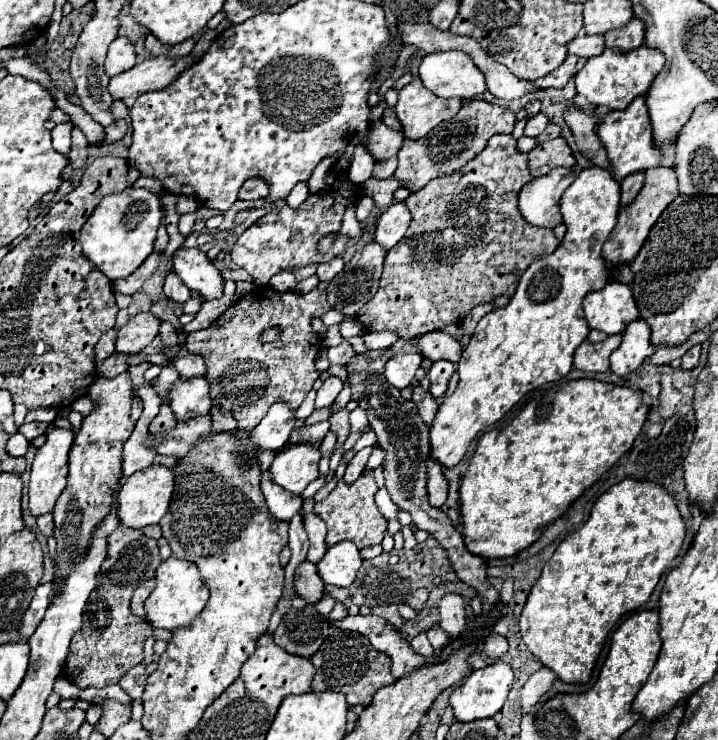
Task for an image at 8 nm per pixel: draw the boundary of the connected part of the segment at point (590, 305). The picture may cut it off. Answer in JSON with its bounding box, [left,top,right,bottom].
[583,282,639,334]

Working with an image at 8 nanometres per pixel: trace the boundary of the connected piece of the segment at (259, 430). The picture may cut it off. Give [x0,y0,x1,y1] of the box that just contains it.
[249,404,295,450]

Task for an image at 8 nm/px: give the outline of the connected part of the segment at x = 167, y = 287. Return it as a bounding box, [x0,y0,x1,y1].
[163,272,191,304]

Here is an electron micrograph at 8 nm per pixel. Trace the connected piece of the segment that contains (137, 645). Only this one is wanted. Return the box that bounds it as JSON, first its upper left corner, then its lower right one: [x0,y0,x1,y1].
[65,526,161,688]

